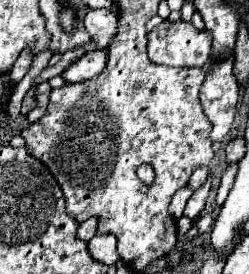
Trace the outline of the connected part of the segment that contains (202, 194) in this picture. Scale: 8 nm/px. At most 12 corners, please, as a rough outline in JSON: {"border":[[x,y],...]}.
{"border":[[211,174],[205,184],[193,192],[185,212],[187,218],[195,220],[205,208],[209,190]]}

